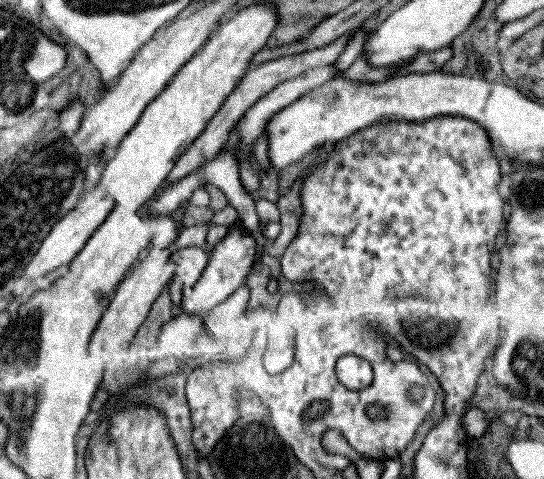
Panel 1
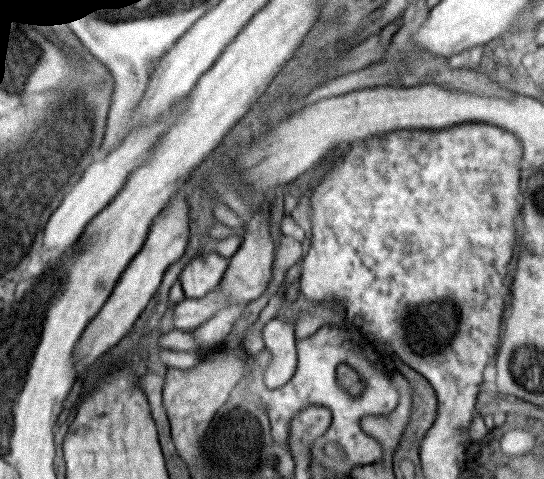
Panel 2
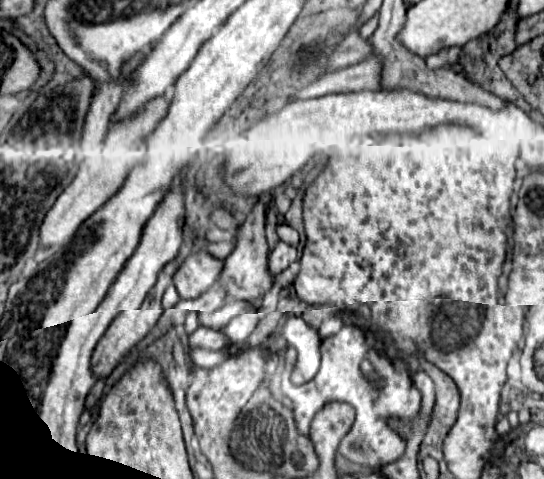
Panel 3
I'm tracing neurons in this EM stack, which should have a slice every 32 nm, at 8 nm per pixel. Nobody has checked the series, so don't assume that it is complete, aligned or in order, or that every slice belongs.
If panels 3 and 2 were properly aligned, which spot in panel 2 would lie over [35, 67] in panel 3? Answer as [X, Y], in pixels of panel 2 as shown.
[59, 65]

